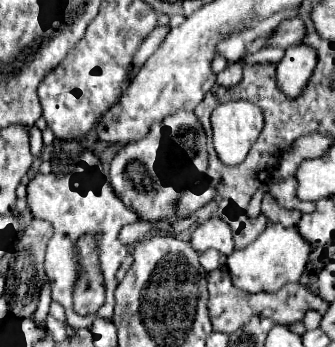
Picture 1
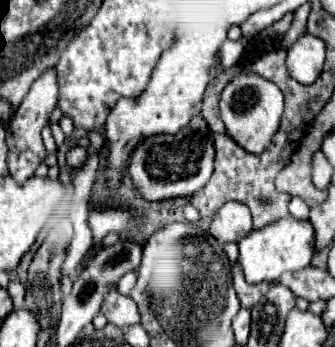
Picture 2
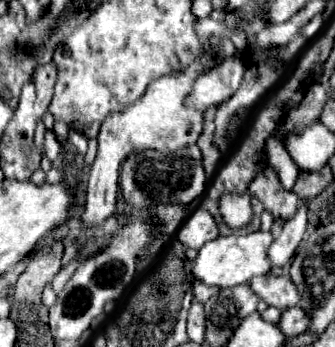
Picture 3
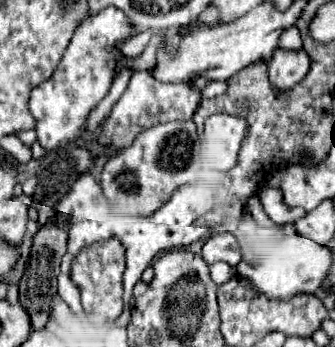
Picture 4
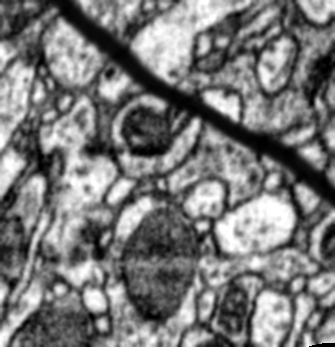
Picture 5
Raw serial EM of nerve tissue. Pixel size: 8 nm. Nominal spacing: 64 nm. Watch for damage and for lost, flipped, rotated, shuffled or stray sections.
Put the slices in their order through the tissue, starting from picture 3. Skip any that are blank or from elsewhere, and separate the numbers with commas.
3, 2, 5, 1, 4

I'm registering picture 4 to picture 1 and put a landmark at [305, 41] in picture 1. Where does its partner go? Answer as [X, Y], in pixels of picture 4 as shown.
[295, 49]

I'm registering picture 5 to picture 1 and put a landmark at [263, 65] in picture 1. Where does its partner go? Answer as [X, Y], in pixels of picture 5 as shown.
[246, 49]

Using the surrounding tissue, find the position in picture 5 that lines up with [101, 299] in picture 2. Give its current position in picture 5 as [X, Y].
[67, 269]

